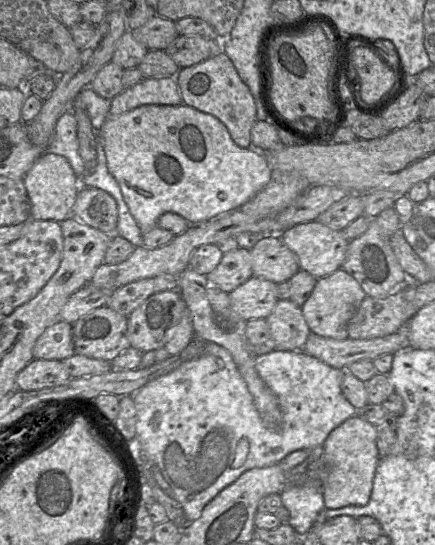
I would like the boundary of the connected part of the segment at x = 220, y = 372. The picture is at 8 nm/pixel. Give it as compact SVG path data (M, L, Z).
M213 342L205 345L200 357L150 381L132 395L140 448L146 458L159 468L172 489L173 499L182 505L188 522L197 520L204 507L245 471L277 464L300 449L322 447L336 427L357 414L358 409L342 393L346 369L329 366L303 351L279 350L256 356L255 368L278 399L281 410L278 429L265 426L232 356L224 347Z

